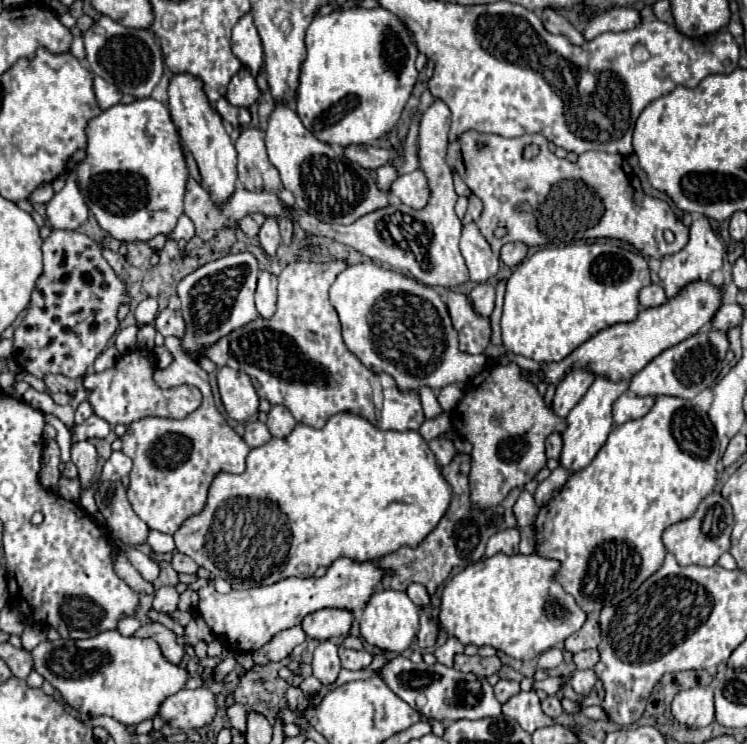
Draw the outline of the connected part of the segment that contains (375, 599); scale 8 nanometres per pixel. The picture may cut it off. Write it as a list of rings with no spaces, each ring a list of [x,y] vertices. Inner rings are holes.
[[[398,590],[374,592],[360,618],[360,634],[372,646],[402,654],[418,634],[418,608],[406,596],[406,592],[398,592]]]

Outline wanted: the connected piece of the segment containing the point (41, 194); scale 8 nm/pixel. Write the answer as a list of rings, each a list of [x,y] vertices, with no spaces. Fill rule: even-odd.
[[[44,184],[42,188],[36,188],[34,192],[32,192],[32,196],[30,196],[30,202],[34,204],[46,204],[48,200],[50,200],[50,194],[54,194],[54,190],[52,190],[52,184]]]

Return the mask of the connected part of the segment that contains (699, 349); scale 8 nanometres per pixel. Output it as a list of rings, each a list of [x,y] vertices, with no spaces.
[[[706,330],[698,332],[684,342],[664,350],[658,354],[646,368],[642,368],[638,374],[632,376],[628,390],[636,396],[678,396],[678,398],[694,398],[704,388],[712,386],[722,370],[722,362],[728,350],[728,338],[724,332],[718,330]]]

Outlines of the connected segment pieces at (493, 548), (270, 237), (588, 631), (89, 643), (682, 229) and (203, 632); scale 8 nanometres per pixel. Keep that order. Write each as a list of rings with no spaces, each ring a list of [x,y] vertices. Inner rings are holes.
[[[518,528],[502,530],[502,532],[494,534],[494,536],[488,540],[486,556],[494,556],[494,554],[498,554],[498,552],[514,554],[514,552],[518,552],[518,542],[520,542],[520,532],[518,532]]]
[[[266,216],[264,224],[260,226],[258,240],[260,240],[260,246],[262,246],[262,248],[264,248],[268,254],[274,254],[274,252],[276,252],[276,248],[280,246],[278,218],[274,218],[274,216]]]
[[[590,616],[586,620],[586,624],[574,632],[572,636],[568,636],[564,640],[564,648],[572,654],[576,652],[582,652],[582,650],[588,650],[588,648],[596,648],[598,646],[598,640],[600,640],[600,632],[598,632],[598,620],[596,616]]]
[[[118,630],[100,632],[86,640],[44,640],[30,650],[30,654],[34,670],[62,694],[68,706],[92,718],[112,716],[124,726],[154,718],[158,704],[162,704],[166,696],[182,690],[188,678],[184,668],[162,656],[154,640],[140,640],[134,636],[124,638]]]
[[[470,130],[448,146],[448,166],[460,174],[472,194],[484,204],[476,226],[494,254],[500,252],[506,242],[564,246],[582,238],[626,240],[644,256],[658,260],[680,252],[686,246],[688,228],[676,220],[664,200],[644,194],[626,162],[624,156],[590,150],[580,154],[578,162],[572,164],[556,158],[548,150],[548,140],[542,134],[502,138],[498,134],[478,134]],[[530,144],[536,144],[540,152],[528,160],[524,158],[524,148]],[[500,226],[506,228],[506,236],[494,238],[494,230]],[[664,230],[672,230],[674,242],[664,240]]]
[[[194,616],[192,620],[190,620],[190,624],[184,628],[184,636],[176,636],[178,638],[178,644],[180,646],[196,646],[196,642],[198,640],[212,640],[214,636],[212,636],[212,632],[210,632],[210,628],[206,628],[206,624],[202,624],[202,618],[198,618],[198,616]]]

